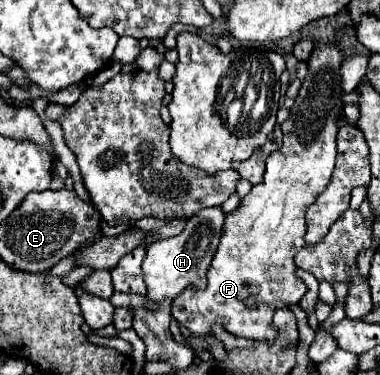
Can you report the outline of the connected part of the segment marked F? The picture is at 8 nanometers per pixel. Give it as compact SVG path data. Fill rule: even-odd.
M322 44L308 60L308 76L302 82L300 94L290 110L290 118L282 124L284 132L284 144L278 152L270 154L266 160L266 174L264 182L254 186L250 194L244 198L244 202L226 216L224 222L224 234L220 238L220 246L216 250L216 256L208 270L208 288L206 290L184 290L172 300L172 318L176 318L182 326L188 328L192 334L188 338L188 346L194 352L208 350L208 344L202 340L210 334L210 326L214 322L224 324L228 332L250 338L250 340L270 340L276 338L276 330L272 328L272 312L276 308L296 304L302 300L302 296L308 292L306 284L294 274L296 264L294 256L304 246L304 212L306 208L318 198L318 194L328 186L332 170L334 170L334 158L336 158L336 118L342 112L344 104L340 102L342 88L340 88L340 64L342 56L334 46Z

